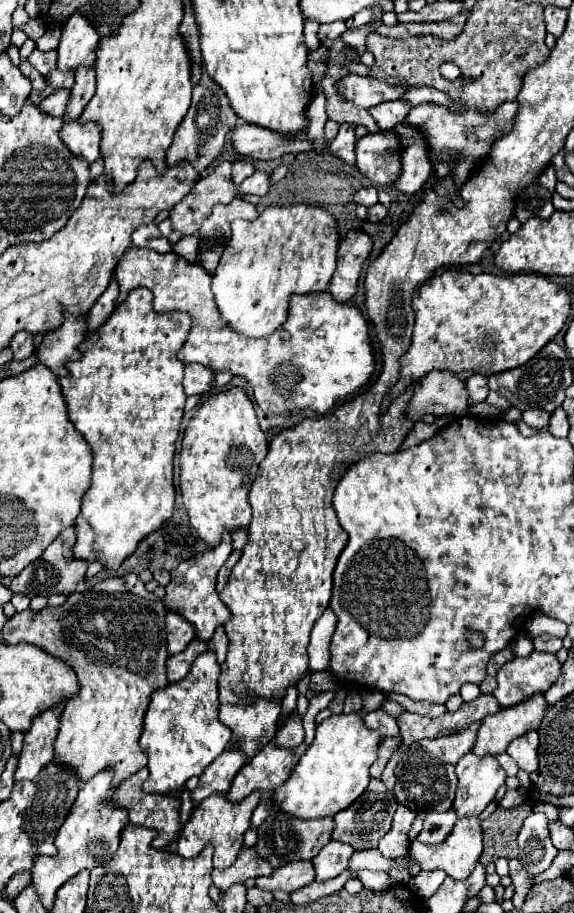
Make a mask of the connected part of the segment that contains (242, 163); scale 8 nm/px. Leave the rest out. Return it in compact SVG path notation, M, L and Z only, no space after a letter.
M238 159L238 161L234 161L234 165L232 165L232 181L238 185L238 183L242 183L246 177L250 177L254 171L256 171L256 169L254 169L254 165L252 165L250 159Z

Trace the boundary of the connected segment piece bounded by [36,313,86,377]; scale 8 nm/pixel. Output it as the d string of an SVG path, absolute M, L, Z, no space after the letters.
M66 313L66 321L60 329L46 333L42 345L36 349L38 363L46 365L56 377L68 375L64 365L72 359L78 359L78 343L84 339L86 329L86 315L74 317Z

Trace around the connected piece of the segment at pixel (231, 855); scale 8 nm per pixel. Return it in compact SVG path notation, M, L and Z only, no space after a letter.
M258 793L248 795L242 803L236 803L236 805L232 805L226 799L226 795L208 797L198 809L192 811L190 821L186 823L186 827L180 833L176 853L190 859L190 857L196 857L196 853L200 853L204 847L212 845L214 847L214 869L230 867L236 861L236 857L244 845L244 833L250 829L250 819L252 819L252 813L258 803L260 803Z

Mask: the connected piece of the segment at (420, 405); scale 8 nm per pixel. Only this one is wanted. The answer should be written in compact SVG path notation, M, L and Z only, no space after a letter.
M432 371L414 387L414 395L406 407L410 421L422 421L426 413L434 417L464 417L468 411L466 385L448 371Z

